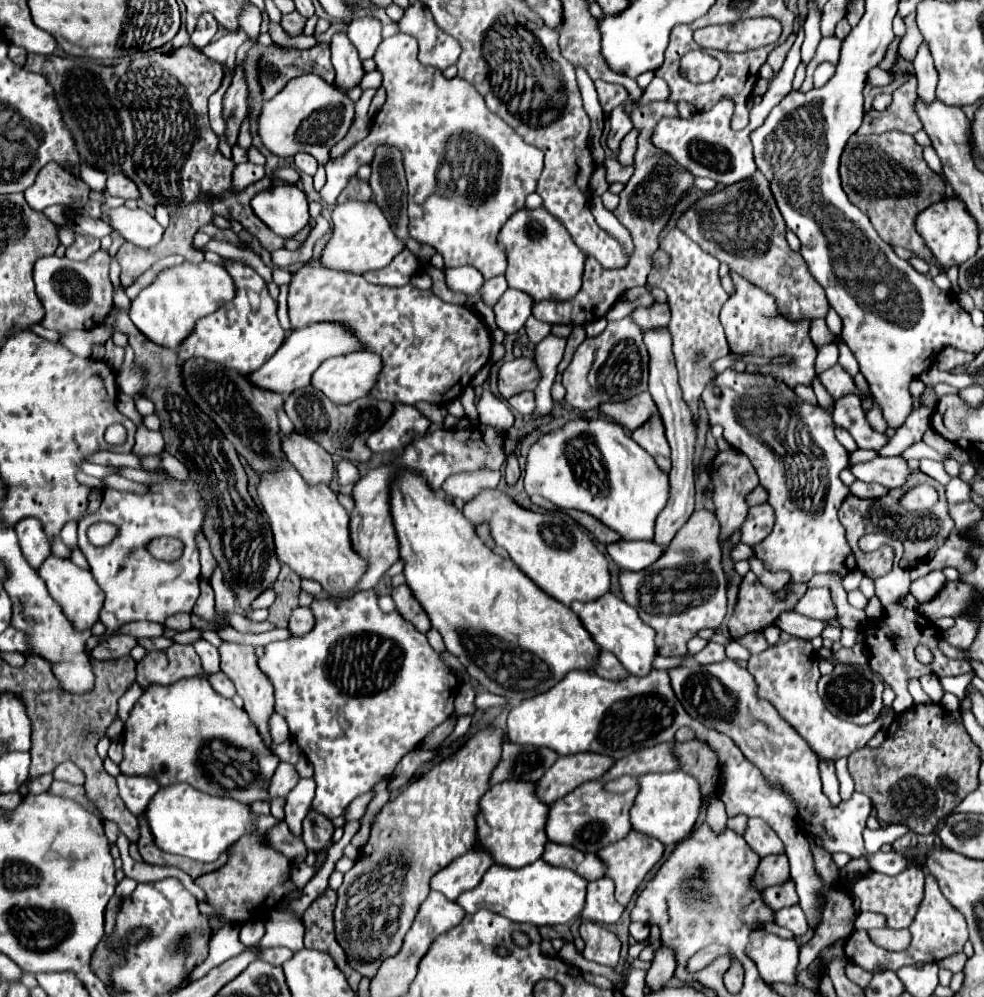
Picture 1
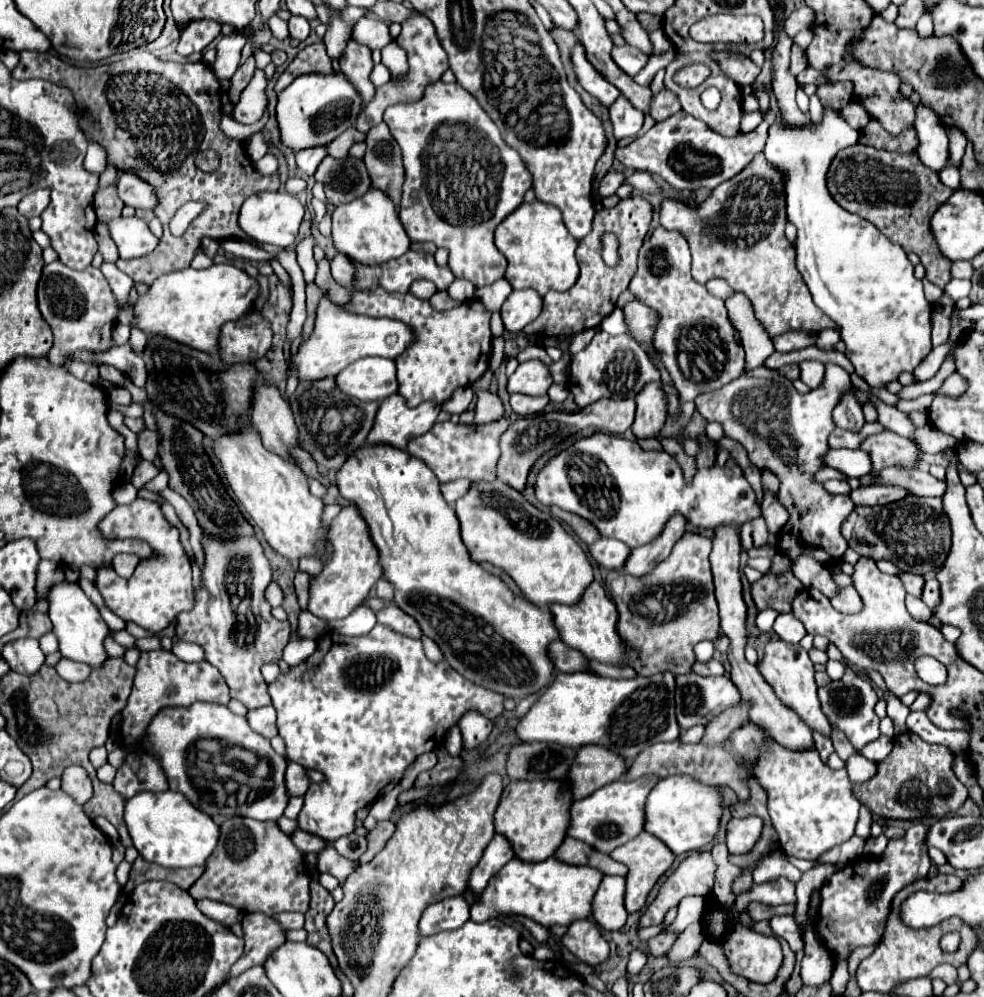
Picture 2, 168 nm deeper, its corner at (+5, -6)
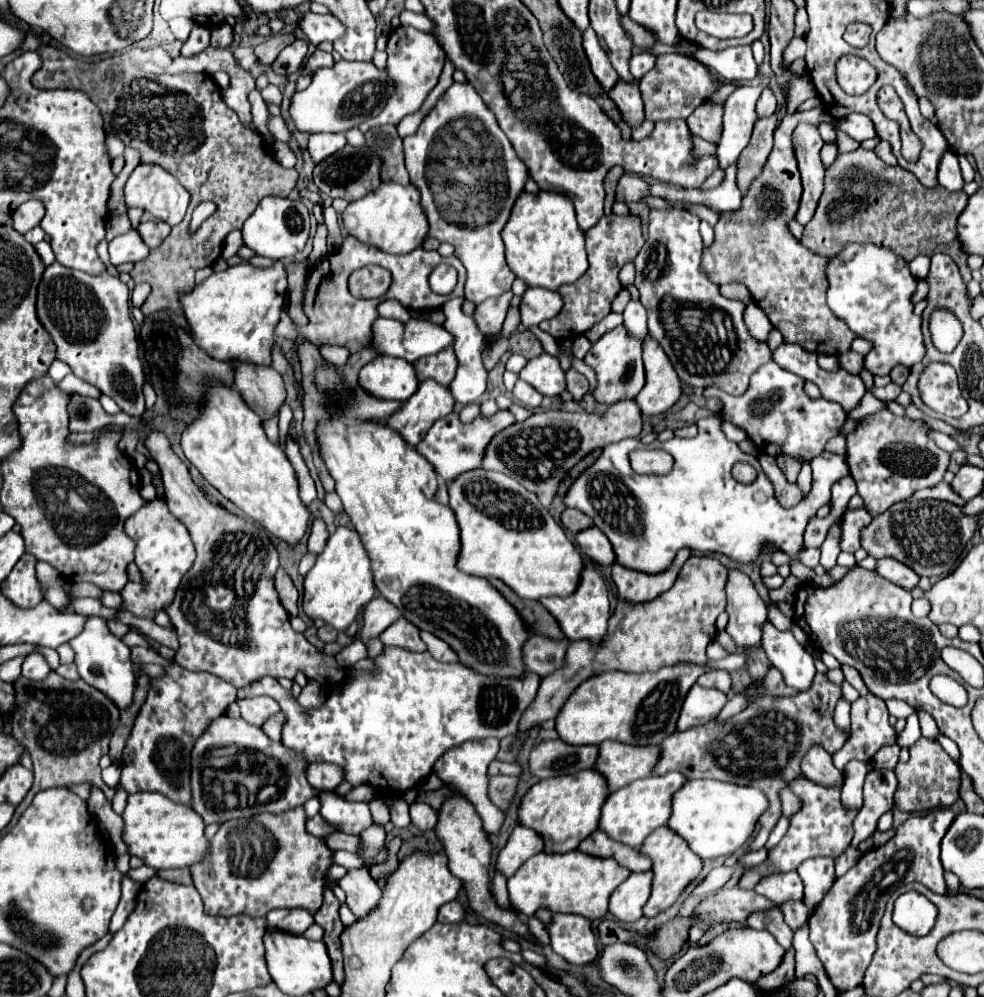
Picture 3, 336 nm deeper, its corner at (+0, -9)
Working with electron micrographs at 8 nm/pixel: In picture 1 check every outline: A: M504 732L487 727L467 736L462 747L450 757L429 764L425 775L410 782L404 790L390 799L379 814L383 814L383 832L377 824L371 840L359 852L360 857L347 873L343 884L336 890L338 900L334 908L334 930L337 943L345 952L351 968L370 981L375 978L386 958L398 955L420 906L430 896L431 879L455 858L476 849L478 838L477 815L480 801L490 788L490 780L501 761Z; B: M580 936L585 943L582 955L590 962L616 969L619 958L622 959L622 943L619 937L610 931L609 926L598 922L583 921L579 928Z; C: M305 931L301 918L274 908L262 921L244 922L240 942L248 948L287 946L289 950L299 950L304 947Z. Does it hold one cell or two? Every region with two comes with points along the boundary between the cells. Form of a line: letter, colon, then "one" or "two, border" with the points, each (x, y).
A: one
B: one
C: two, border (263, 920), (264, 934), (256, 946)

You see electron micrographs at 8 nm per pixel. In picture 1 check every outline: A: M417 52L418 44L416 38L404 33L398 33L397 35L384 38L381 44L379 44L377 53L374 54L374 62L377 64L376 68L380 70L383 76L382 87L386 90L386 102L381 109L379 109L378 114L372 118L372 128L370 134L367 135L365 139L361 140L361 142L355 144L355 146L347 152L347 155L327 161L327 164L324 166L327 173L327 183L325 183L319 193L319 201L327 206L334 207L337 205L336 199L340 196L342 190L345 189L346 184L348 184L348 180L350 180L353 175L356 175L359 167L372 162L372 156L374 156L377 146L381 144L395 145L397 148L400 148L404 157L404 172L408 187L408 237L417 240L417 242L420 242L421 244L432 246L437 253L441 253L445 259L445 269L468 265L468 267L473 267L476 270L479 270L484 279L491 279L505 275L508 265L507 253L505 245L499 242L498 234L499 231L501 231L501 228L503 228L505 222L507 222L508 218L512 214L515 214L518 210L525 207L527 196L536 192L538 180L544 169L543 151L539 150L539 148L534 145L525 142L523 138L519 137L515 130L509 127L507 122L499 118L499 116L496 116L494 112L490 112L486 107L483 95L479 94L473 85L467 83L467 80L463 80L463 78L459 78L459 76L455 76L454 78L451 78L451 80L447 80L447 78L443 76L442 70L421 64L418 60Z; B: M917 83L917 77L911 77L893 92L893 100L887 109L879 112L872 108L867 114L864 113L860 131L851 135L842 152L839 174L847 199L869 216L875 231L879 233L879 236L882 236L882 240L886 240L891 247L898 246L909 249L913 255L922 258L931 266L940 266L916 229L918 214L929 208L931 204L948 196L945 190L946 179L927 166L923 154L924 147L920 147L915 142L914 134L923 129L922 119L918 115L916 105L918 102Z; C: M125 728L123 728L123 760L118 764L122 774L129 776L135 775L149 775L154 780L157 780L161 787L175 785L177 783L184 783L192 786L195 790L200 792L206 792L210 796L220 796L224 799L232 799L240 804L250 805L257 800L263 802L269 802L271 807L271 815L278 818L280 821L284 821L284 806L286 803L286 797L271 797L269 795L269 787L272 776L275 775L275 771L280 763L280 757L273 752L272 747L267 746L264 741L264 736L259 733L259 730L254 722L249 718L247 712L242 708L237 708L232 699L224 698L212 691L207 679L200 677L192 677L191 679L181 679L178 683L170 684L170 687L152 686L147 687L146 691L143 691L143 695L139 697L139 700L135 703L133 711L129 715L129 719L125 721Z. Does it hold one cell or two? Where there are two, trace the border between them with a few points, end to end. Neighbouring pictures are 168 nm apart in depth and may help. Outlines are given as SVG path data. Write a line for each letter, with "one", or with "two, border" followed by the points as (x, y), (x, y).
A: one
B: two, border (858, 132), (862, 134), (880, 134), (885, 131), (895, 130), (913, 135)
C: one

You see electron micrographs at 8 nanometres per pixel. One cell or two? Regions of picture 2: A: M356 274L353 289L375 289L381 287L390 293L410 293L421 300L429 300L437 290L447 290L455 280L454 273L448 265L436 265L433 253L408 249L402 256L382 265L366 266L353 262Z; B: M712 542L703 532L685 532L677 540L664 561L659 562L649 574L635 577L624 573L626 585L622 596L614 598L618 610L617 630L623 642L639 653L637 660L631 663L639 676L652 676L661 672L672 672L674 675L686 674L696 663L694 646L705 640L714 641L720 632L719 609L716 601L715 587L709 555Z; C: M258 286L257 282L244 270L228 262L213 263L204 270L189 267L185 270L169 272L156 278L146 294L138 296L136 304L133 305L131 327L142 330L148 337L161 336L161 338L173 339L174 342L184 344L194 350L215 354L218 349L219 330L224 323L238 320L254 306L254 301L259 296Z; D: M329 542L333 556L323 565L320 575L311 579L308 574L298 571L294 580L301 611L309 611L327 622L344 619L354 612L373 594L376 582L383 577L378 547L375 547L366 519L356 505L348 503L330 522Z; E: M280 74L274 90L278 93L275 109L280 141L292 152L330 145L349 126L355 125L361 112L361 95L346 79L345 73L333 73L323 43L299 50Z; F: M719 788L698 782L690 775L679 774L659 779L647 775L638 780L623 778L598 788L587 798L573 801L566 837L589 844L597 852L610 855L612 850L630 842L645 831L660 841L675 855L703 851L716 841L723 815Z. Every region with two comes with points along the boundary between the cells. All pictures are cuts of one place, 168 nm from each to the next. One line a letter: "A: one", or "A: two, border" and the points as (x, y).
A: two, border (437, 289), (430, 280), (421, 278), (417, 279), (409, 287), (409, 292)
B: one
C: one
D: two, border (311, 579), (309, 582), (307, 610)
E: two, border (331, 72), (326, 74), (310, 72), (299, 75), (278, 93)
F: two, border (659, 779), (645, 797), (644, 830)

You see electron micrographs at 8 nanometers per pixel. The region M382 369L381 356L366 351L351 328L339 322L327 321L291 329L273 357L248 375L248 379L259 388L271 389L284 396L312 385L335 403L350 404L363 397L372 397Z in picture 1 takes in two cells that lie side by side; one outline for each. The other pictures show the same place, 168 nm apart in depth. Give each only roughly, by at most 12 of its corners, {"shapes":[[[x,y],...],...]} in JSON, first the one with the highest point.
{"shapes":[[[346,325],[291,329],[248,379],[286,396],[325,360],[364,350]],[[364,350],[320,364],[311,385],[337,404],[372,397],[382,358]]]}

